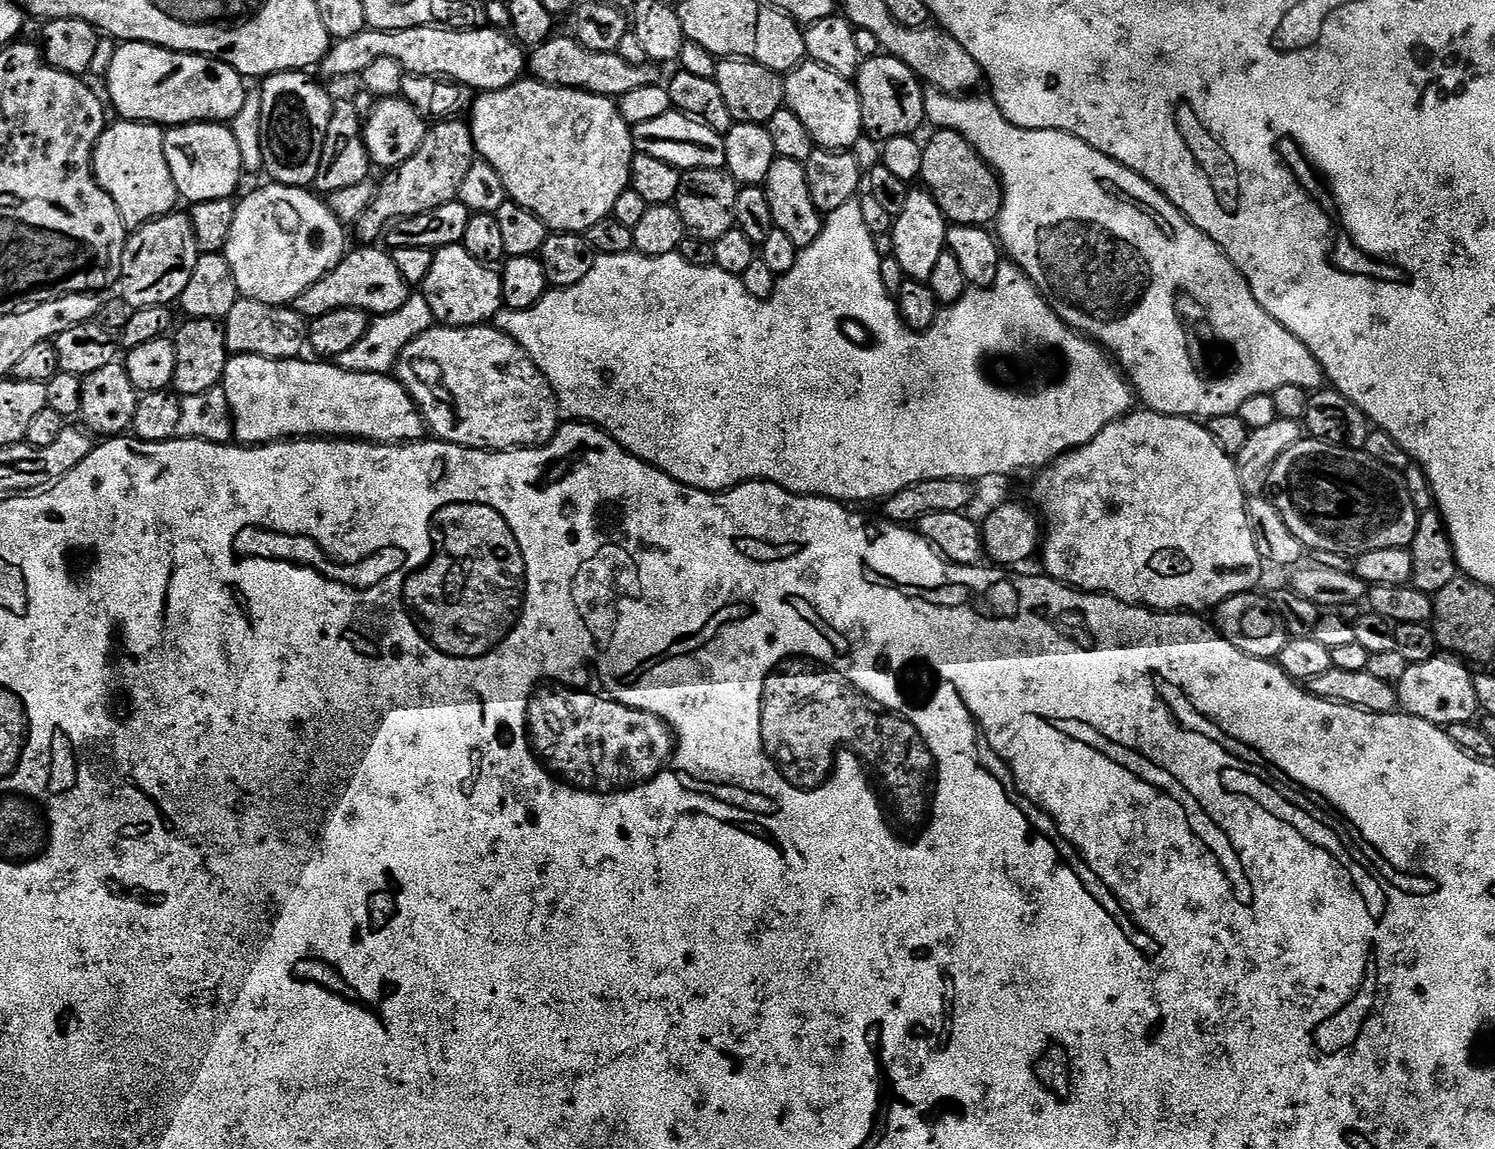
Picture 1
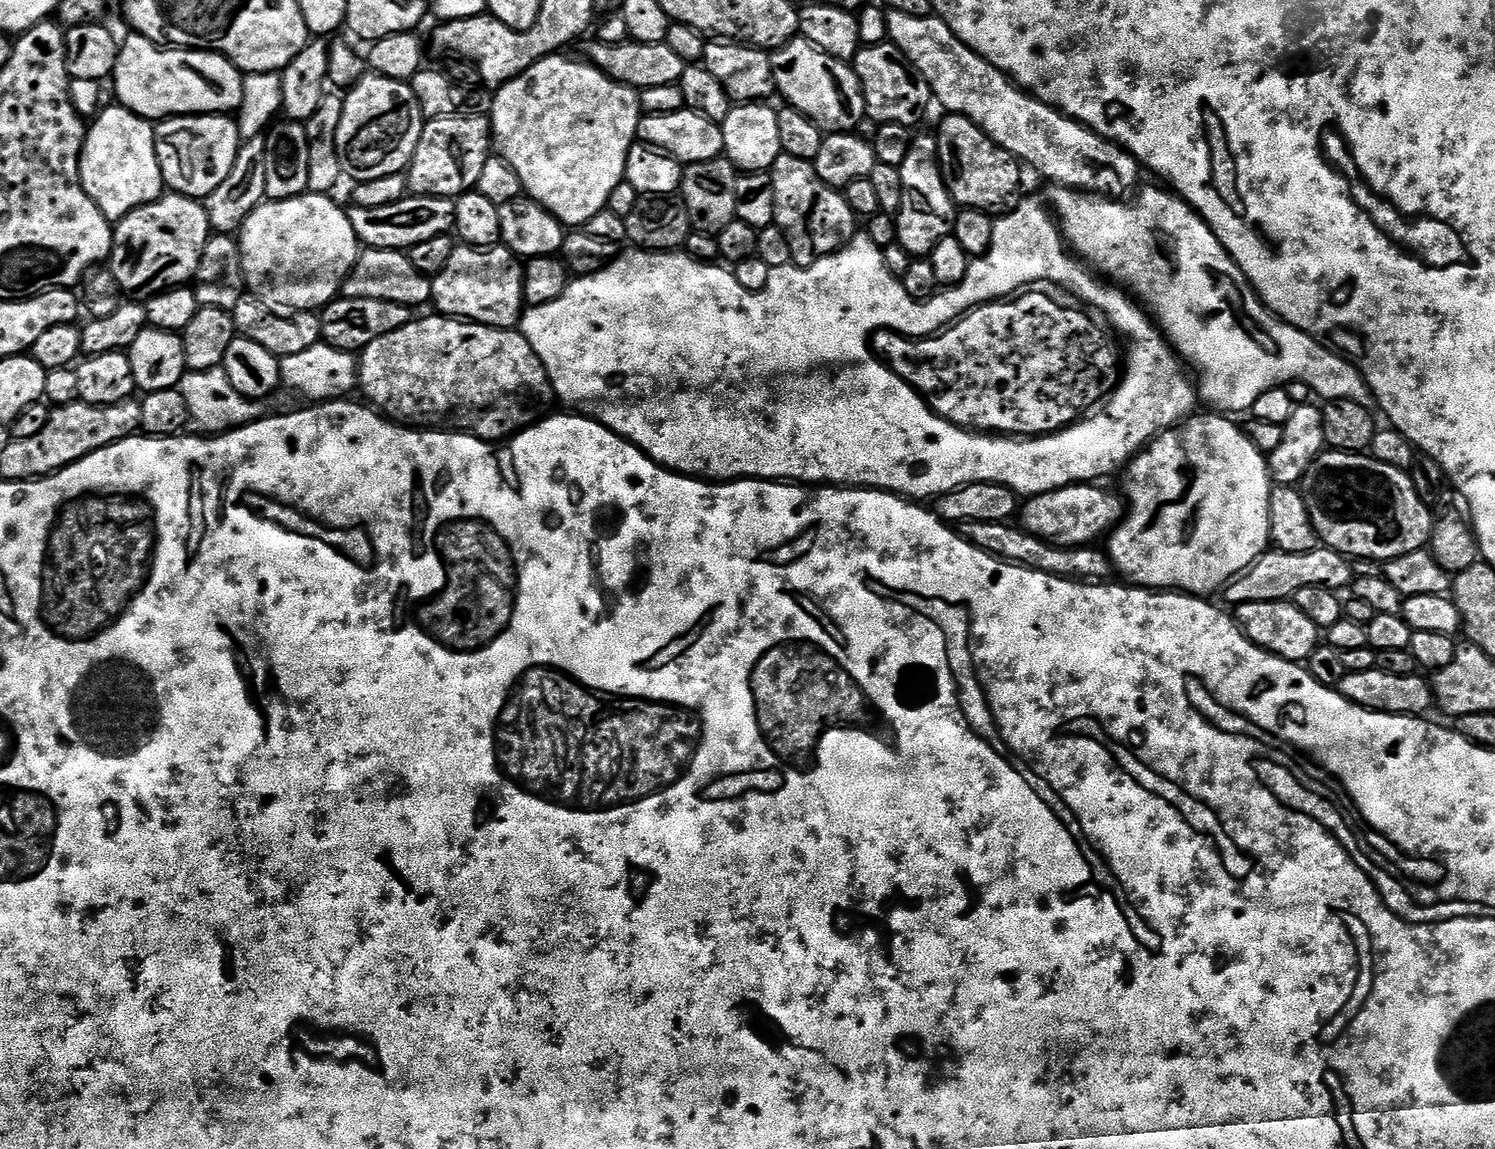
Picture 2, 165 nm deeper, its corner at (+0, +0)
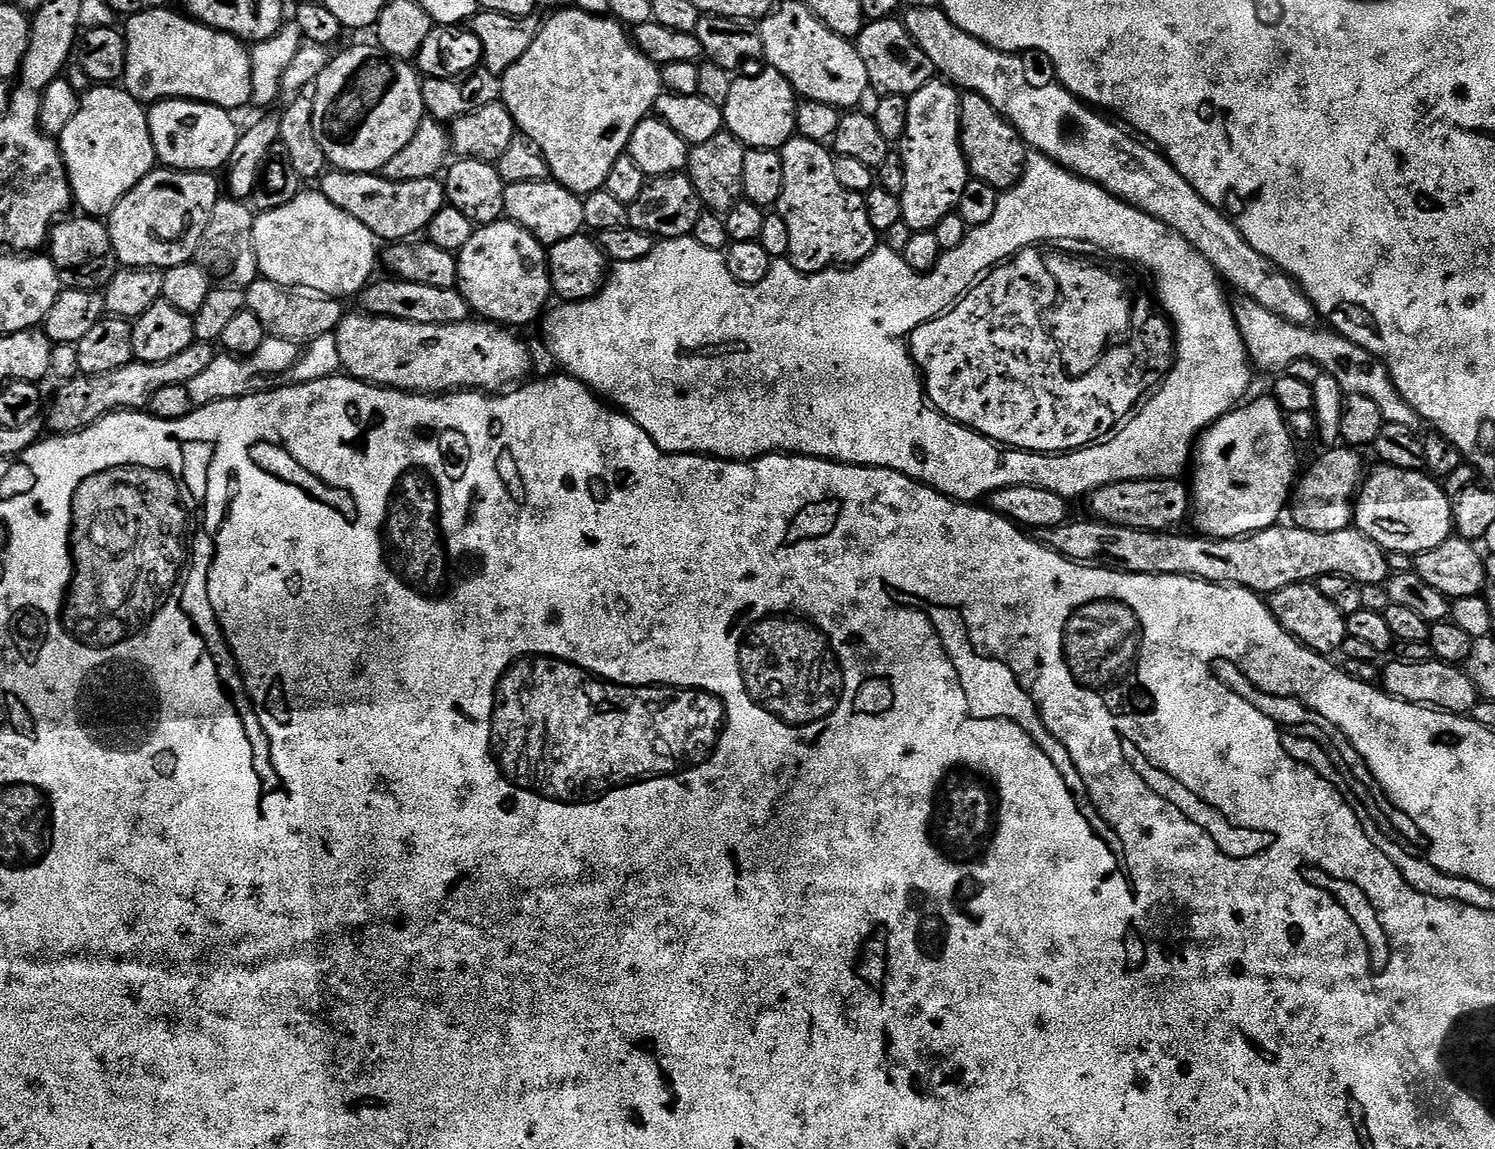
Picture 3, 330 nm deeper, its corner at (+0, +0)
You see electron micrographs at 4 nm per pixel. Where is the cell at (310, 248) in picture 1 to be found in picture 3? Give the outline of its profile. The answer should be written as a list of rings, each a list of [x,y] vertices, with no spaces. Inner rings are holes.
[[[302,190],[286,206],[278,206],[269,212],[260,212],[254,222],[254,254],[258,258],[260,275],[265,280],[282,286],[310,286],[310,290],[322,290],[337,298],[355,297],[364,291],[373,279],[376,264],[378,268],[378,241],[376,236],[358,218],[338,210],[318,190]]]

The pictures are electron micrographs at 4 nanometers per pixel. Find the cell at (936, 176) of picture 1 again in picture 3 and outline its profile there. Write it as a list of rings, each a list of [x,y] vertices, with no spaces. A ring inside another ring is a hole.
[[[977,92],[967,93],[960,104],[960,145],[969,173],[998,190],[1007,190],[1018,183],[1028,168],[1029,147],[1018,130]]]

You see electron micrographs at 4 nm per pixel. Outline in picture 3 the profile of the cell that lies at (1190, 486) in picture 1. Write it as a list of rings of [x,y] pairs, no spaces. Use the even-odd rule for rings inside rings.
[[[1271,395],[1264,396],[1261,400],[1254,401],[1253,404],[1247,404],[1233,408],[1223,418],[1217,420],[1215,424],[1211,424],[1199,437],[1198,451],[1194,456],[1194,464],[1197,464],[1197,468],[1194,469],[1195,467],[1193,467],[1191,469],[1191,472],[1193,472],[1192,480],[1190,479],[1190,496],[1194,501],[1194,520],[1196,516],[1196,524],[1201,528],[1197,529],[1205,537],[1214,540],[1235,540],[1237,536],[1250,536],[1254,532],[1264,532],[1266,529],[1273,527],[1279,521],[1276,519],[1283,512],[1285,515],[1286,509],[1290,504],[1290,497],[1294,491],[1294,485],[1298,479],[1298,471],[1296,472],[1296,451],[1298,451],[1298,445],[1292,438],[1292,432],[1288,429],[1286,413],[1280,409],[1278,402]]]

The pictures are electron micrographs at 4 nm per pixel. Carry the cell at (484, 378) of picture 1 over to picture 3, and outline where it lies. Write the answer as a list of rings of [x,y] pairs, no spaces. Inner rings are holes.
[[[345,315],[334,335],[338,342],[341,369],[352,379],[360,380],[364,384],[375,384],[378,388],[396,388],[400,392],[417,394],[447,394],[461,390],[500,394],[527,381],[528,371],[531,373],[534,368],[532,348],[524,345],[512,333],[515,331],[498,324],[470,318],[465,324],[454,326],[422,326],[385,316],[359,315]]]

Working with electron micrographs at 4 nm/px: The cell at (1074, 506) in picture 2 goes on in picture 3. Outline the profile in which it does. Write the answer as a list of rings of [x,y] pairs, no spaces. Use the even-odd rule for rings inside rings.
[[[1179,479],[1127,480],[1094,490],[1087,497],[1086,503],[1092,507],[1091,515],[1105,524],[1147,532],[1176,530],[1190,516],[1190,488],[1187,483],[1180,483],[1184,482]]]

